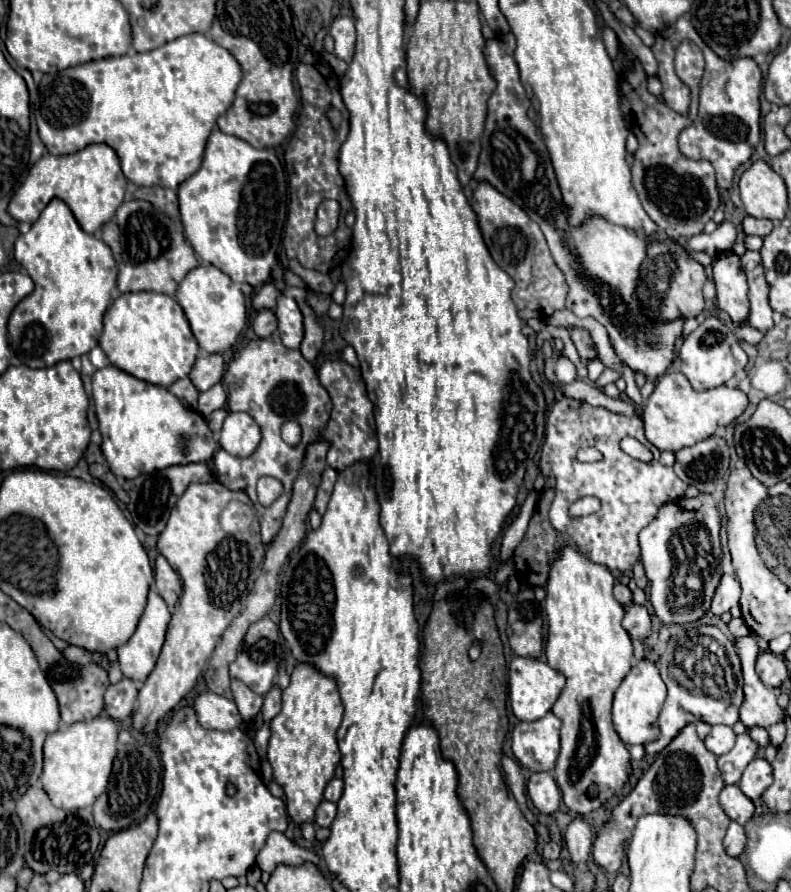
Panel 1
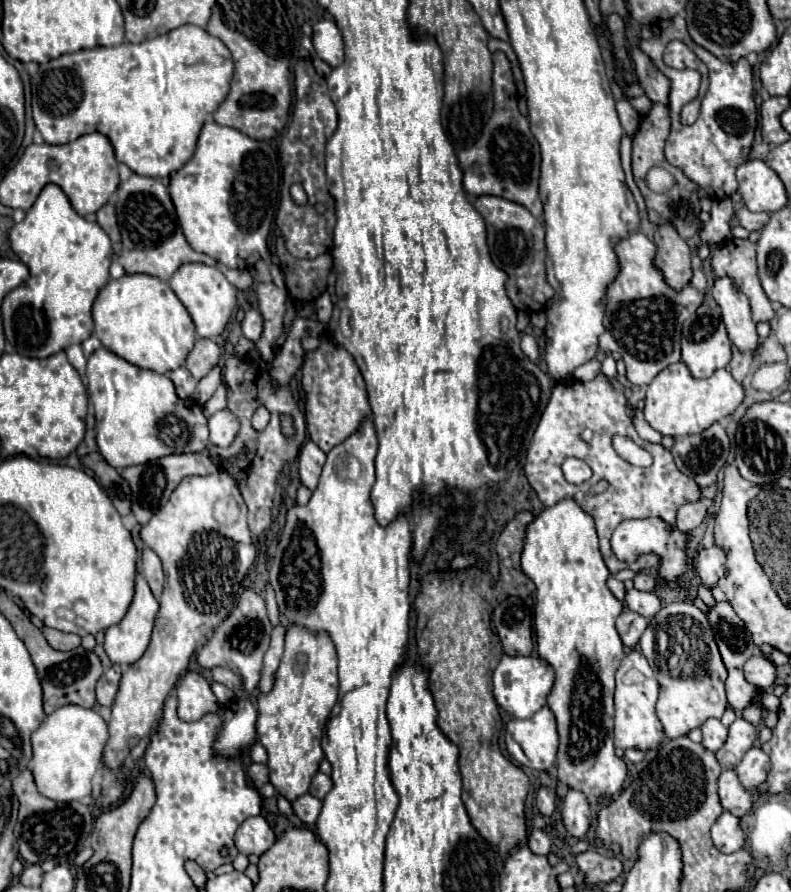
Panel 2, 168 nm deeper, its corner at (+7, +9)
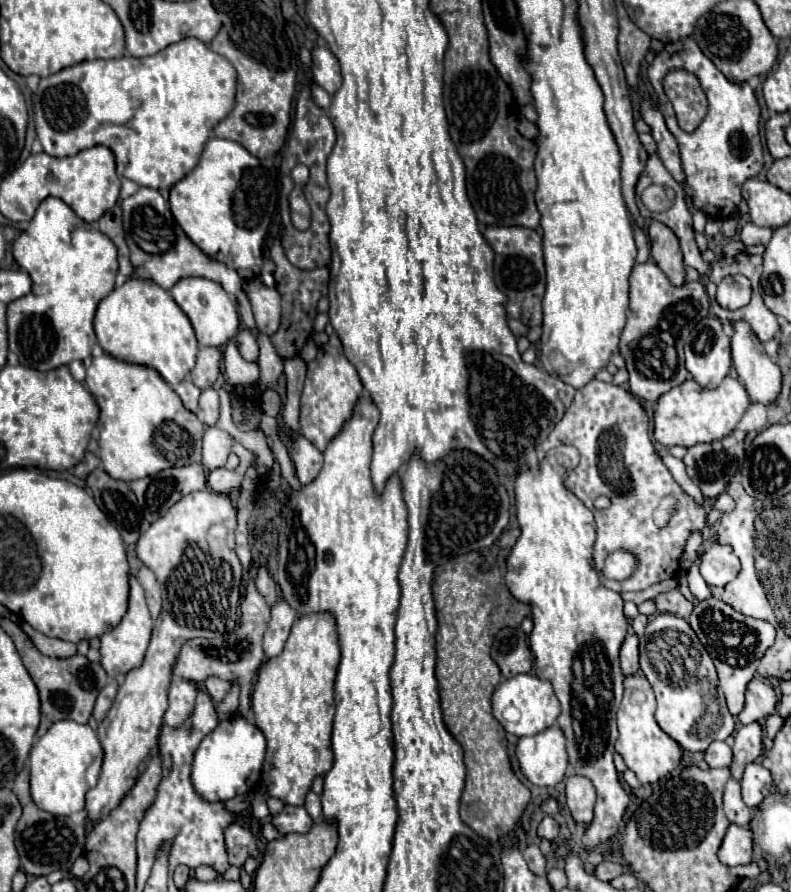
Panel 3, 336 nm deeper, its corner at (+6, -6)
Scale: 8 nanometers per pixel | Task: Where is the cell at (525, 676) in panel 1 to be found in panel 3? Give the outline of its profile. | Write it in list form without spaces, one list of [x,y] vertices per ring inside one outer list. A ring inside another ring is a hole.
[[[532,673],[514,675],[514,677],[502,681],[492,695],[492,709],[494,709],[494,717],[500,721],[500,725],[516,737],[536,735],[540,731],[544,731],[546,727],[552,727],[560,715],[560,703],[554,695],[552,685],[538,679]]]

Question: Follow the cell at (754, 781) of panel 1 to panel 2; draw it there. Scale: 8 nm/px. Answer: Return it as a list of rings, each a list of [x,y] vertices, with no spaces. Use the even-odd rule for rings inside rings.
[[[751,748],[743,756],[743,760],[737,764],[735,772],[739,776],[739,782],[747,790],[753,790],[753,788],[757,788],[759,784],[765,782],[767,774],[769,774],[769,768],[771,768],[769,756],[761,748]]]

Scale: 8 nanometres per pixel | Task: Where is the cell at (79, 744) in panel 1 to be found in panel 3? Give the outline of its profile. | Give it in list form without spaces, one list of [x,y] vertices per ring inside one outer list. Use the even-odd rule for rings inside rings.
[[[70,719],[54,723],[30,749],[30,793],[34,803],[52,815],[72,815],[82,811],[86,793],[98,781],[102,759],[102,745],[90,725],[74,723]]]

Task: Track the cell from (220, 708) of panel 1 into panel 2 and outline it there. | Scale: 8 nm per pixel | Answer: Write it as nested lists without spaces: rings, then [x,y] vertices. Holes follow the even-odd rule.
[[[185,672],[177,684],[177,714],[185,722],[199,720],[209,712],[217,712],[219,704],[209,682],[199,672]]]

